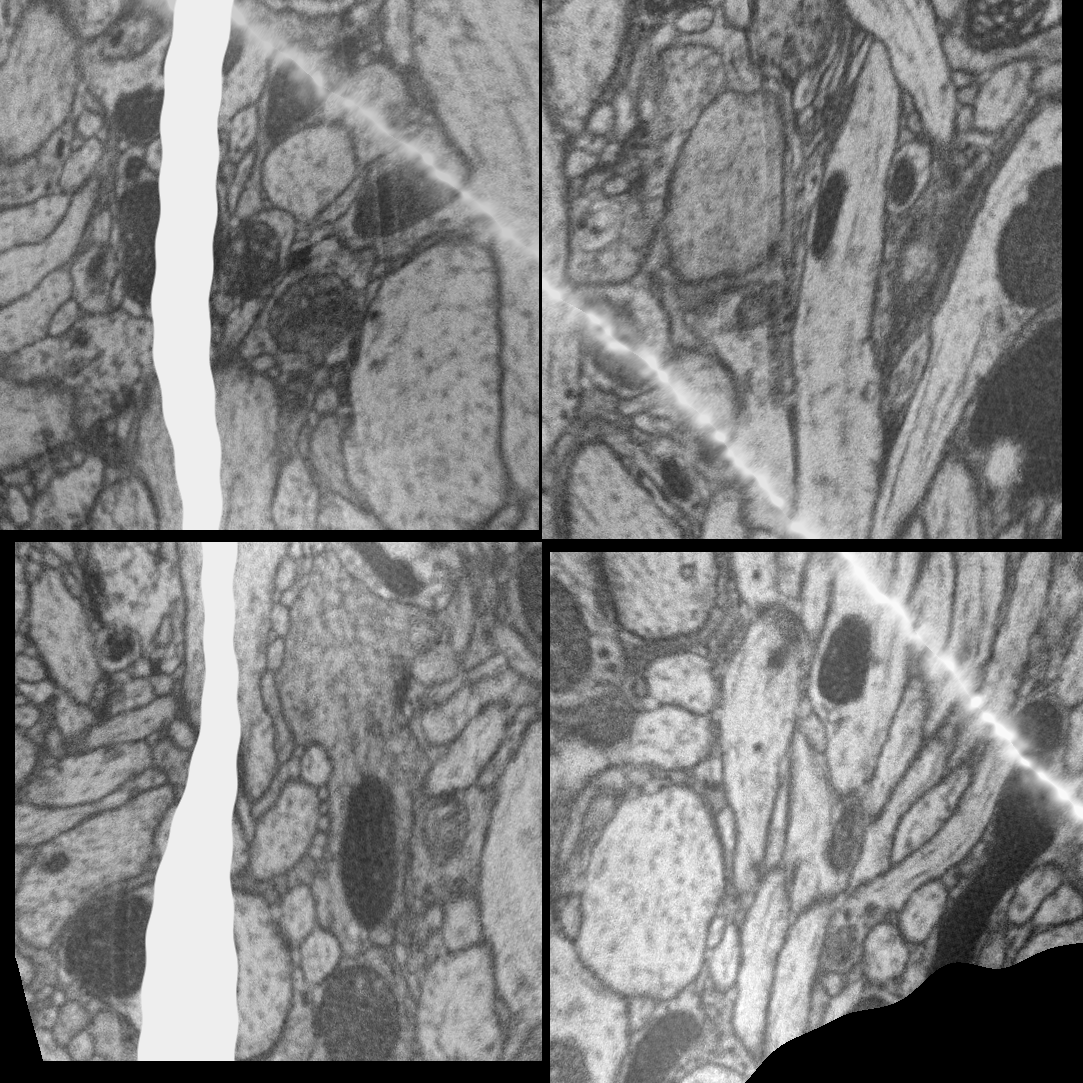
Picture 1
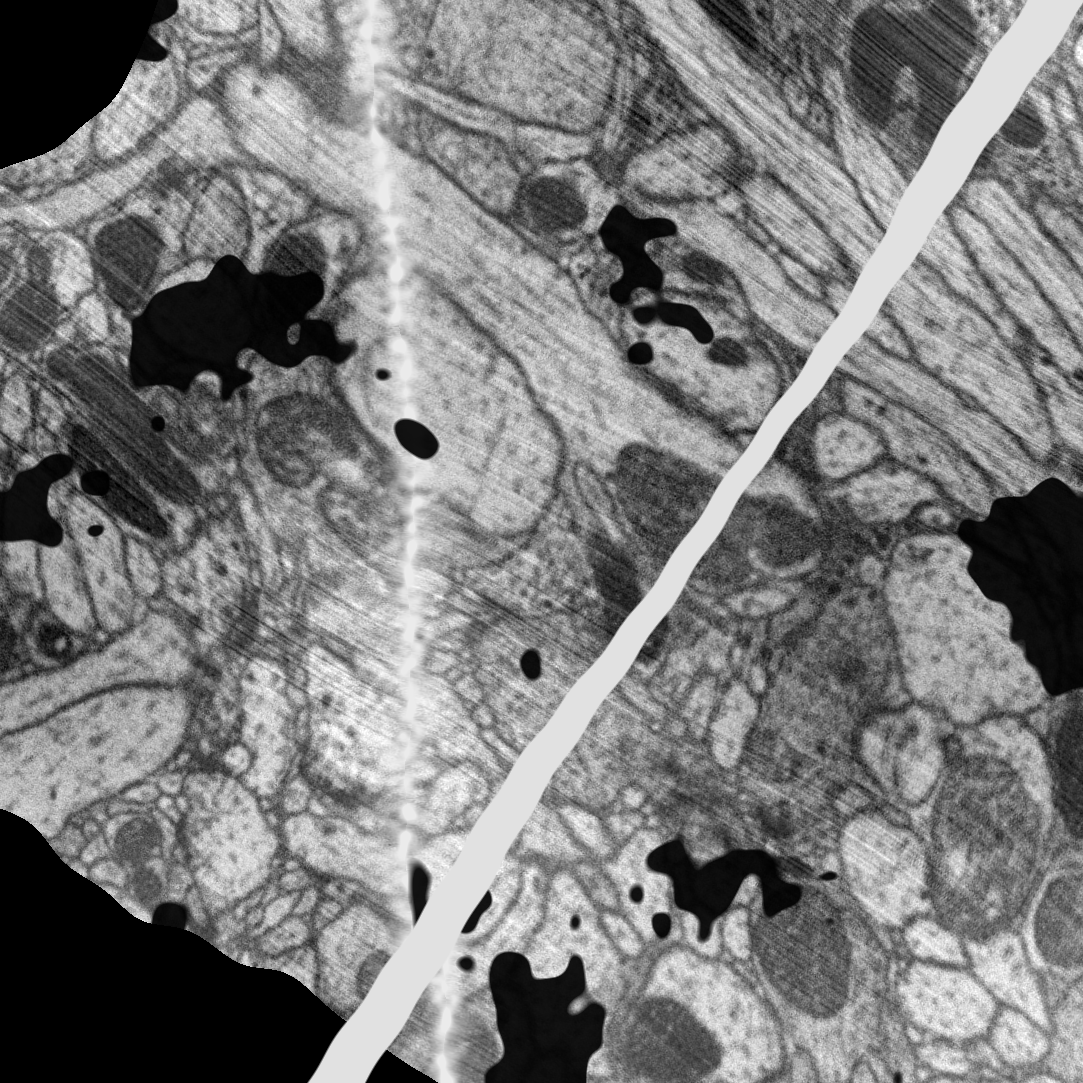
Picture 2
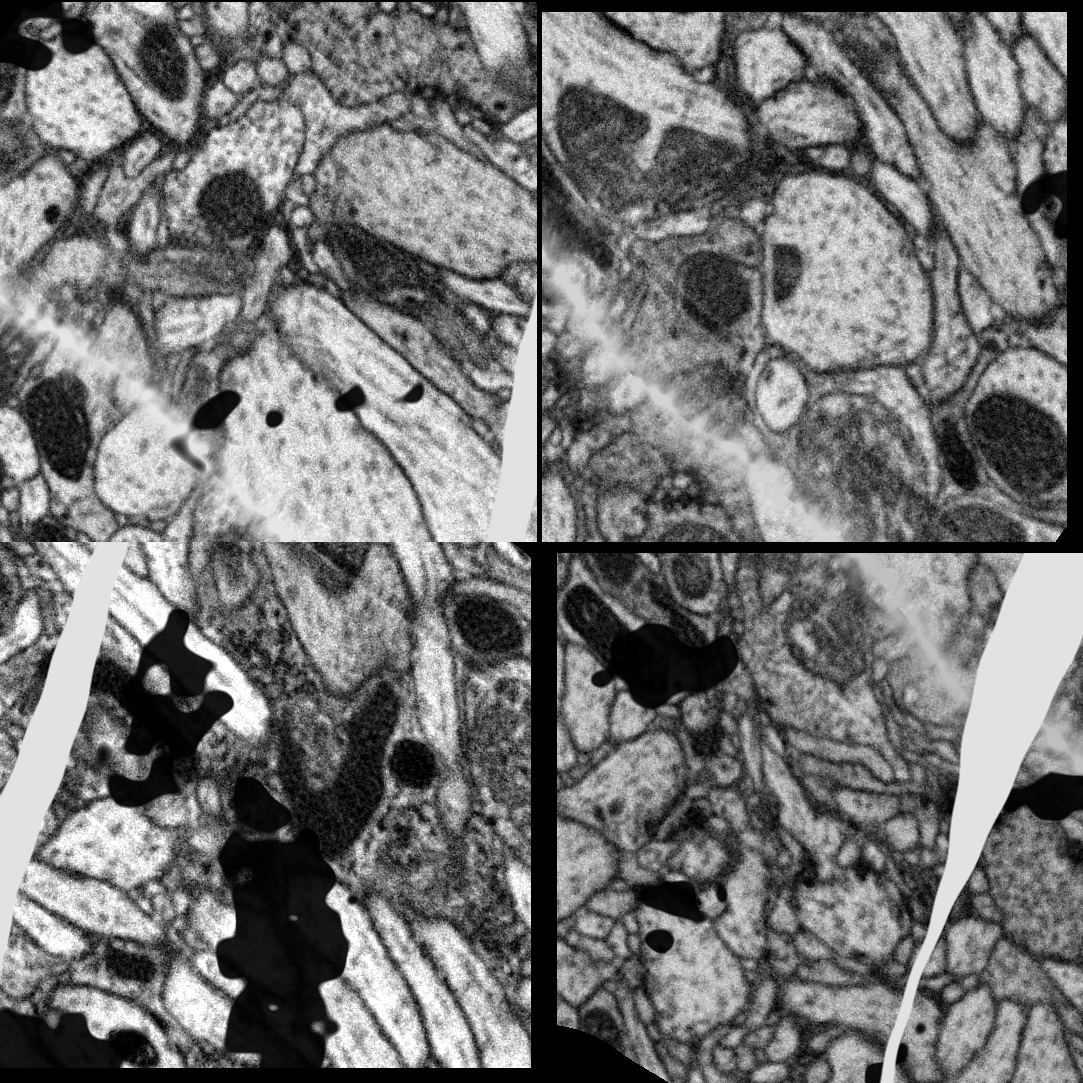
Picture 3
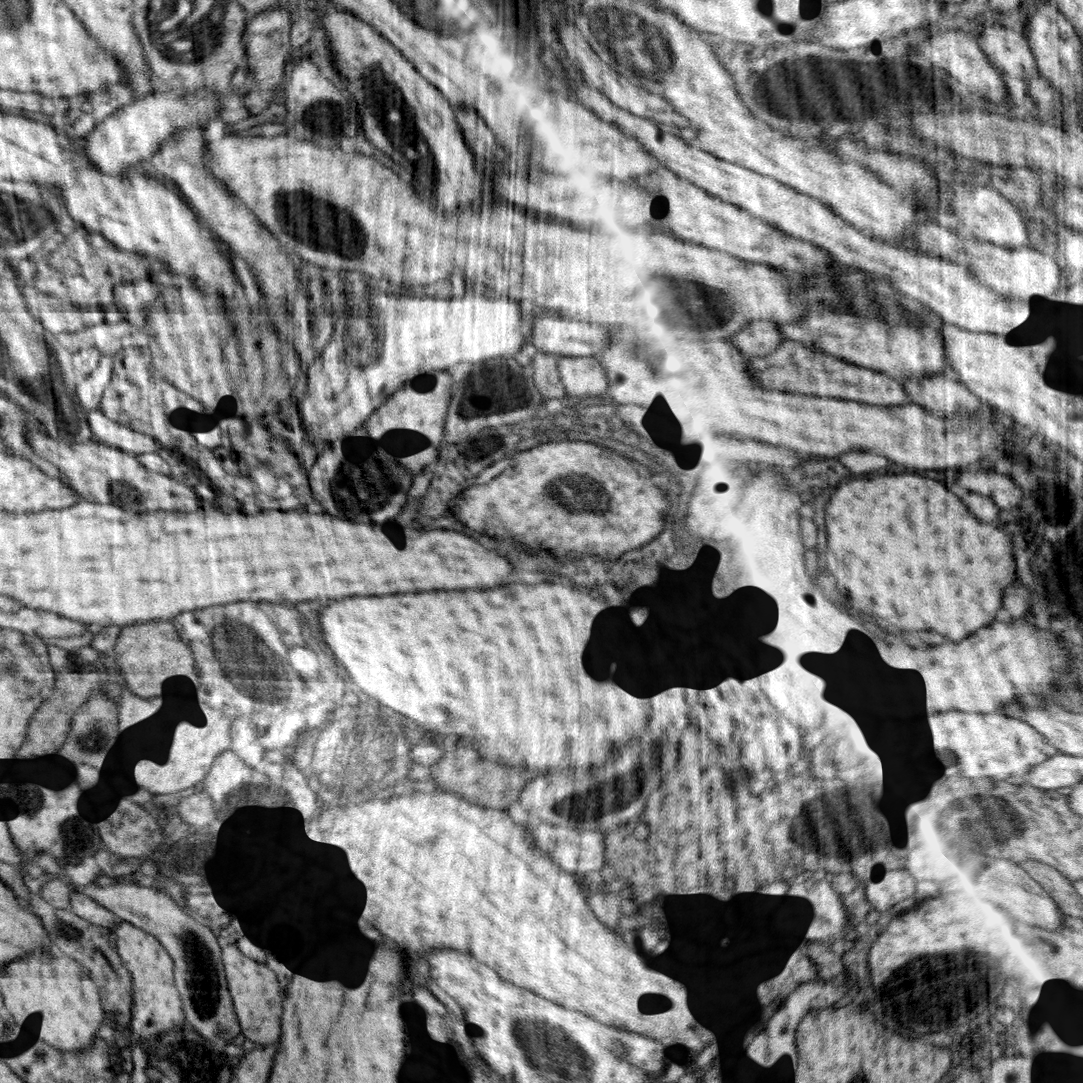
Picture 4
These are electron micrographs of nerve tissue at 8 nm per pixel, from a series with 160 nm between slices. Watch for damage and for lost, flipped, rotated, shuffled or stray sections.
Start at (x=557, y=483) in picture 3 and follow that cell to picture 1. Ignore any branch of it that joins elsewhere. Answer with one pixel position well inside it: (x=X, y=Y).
(x=281, y=836)

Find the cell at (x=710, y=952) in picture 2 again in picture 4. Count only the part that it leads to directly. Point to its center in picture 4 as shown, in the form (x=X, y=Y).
(x=891, y=889)

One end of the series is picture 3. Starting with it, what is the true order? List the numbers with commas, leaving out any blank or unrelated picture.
3, 2, 1, 4

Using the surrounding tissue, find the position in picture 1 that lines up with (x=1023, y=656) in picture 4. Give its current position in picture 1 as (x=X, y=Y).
(x=579, y=1027)

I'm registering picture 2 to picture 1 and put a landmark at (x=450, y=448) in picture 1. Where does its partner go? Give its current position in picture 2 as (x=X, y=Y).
(x=516, y=439)

